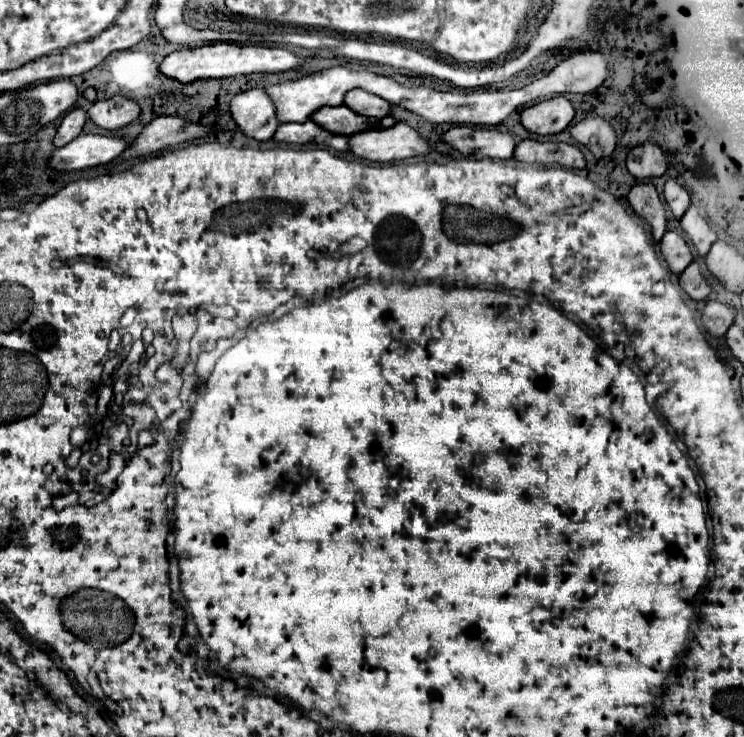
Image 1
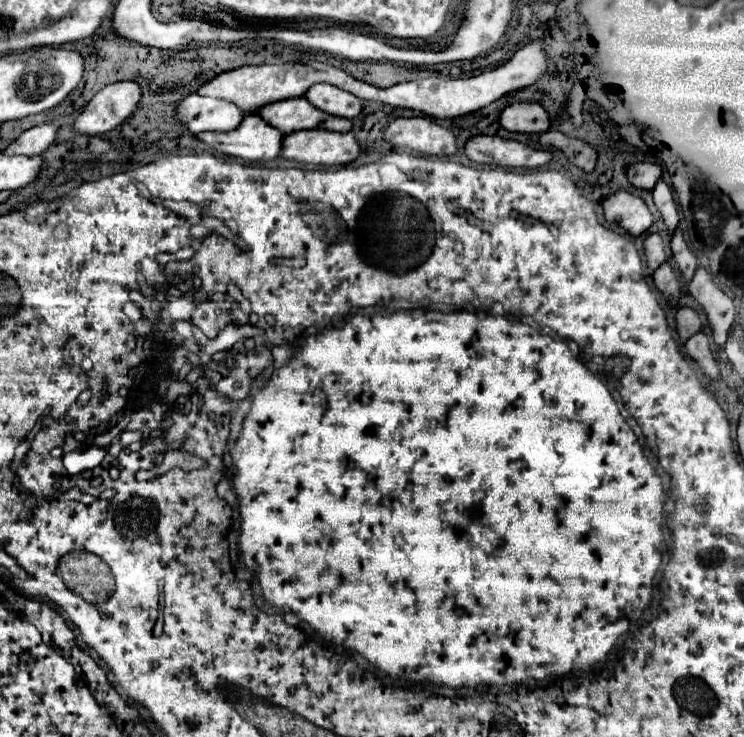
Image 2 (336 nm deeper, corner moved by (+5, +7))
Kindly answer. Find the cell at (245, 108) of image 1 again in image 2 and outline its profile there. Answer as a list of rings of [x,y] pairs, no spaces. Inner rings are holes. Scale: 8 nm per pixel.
[[[193,93],[179,101],[177,117],[189,127],[191,133],[203,133],[233,131],[237,129],[237,125],[241,125],[245,113],[231,101]]]

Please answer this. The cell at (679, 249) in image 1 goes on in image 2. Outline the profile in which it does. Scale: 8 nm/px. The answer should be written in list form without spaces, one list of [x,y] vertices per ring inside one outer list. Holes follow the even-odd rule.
[[[653,233],[645,239],[645,257],[647,257],[647,265],[649,269],[657,269],[661,263],[667,261],[667,253],[665,253],[665,247],[663,247],[663,239],[661,235]]]

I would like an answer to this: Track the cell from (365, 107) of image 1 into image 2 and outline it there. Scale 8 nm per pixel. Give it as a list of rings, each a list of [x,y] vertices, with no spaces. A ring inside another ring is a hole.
[[[329,83],[313,85],[305,93],[305,97],[309,97],[309,103],[317,105],[317,109],[321,109],[329,115],[335,115],[335,117],[353,119],[363,109],[363,101],[359,97],[355,97],[353,93],[347,93],[335,85],[329,85]]]

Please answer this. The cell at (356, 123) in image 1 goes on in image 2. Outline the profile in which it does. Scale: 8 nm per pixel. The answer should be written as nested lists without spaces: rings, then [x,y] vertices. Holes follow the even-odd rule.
[[[305,97],[295,99],[283,99],[273,105],[265,105],[259,113],[273,125],[275,129],[281,129],[281,133],[293,133],[299,129],[317,129],[327,119],[327,113],[313,107]]]

